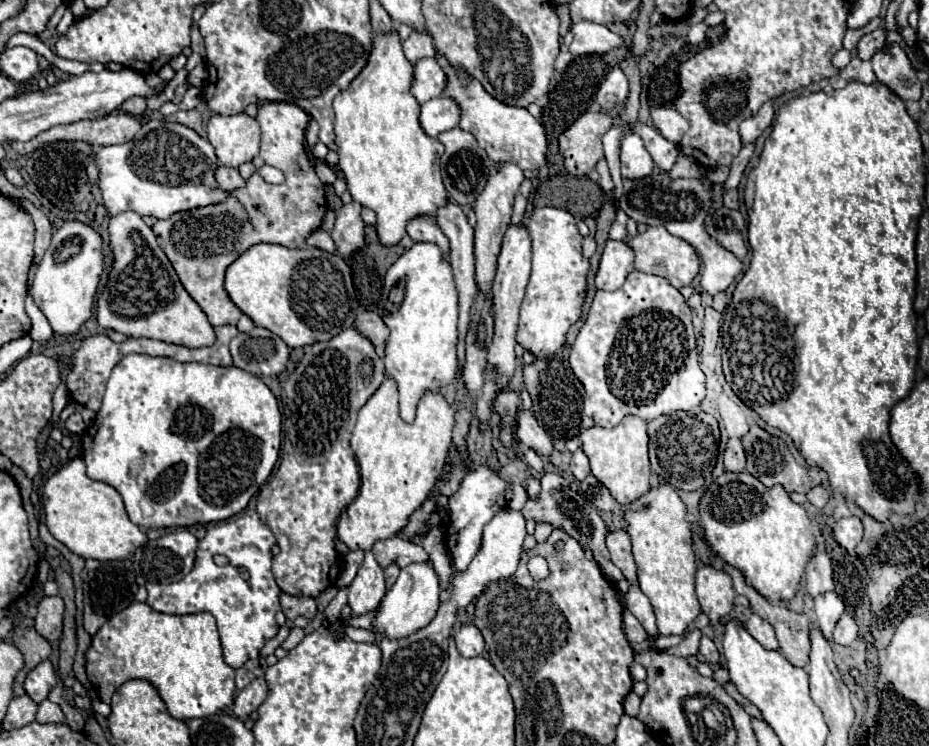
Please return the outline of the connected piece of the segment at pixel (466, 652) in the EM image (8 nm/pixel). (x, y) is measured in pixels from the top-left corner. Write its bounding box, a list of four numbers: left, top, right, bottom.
[455,624,485,658]

